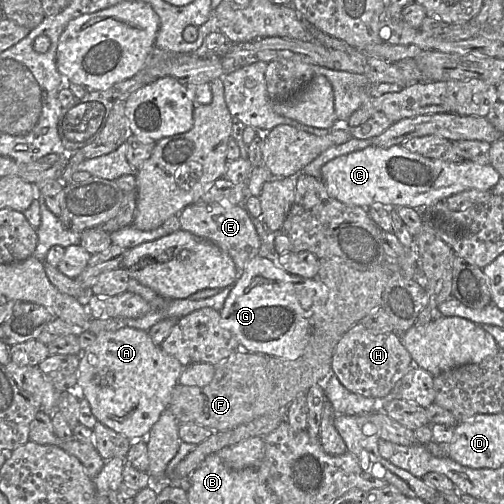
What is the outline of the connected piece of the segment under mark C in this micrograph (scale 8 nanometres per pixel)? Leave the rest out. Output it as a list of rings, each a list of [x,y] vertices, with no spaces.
[[[370,145],[326,163],[321,169],[320,180],[329,196],[348,206],[364,209],[407,206],[418,209],[470,189],[491,191],[500,178],[490,164],[430,159],[405,150],[400,145],[390,148]]]

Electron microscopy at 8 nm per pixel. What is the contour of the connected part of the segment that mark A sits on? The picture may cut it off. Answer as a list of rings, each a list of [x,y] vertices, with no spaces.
[[[124,326],[123,328],[114,332],[98,333],[95,341],[85,351],[81,351],[78,367],[77,391],[80,396],[84,397],[89,402],[91,412],[99,423],[102,423],[115,432],[125,436],[130,440],[130,443],[132,443],[138,439],[146,439],[152,426],[158,421],[162,412],[168,408],[171,393],[173,388],[178,384],[177,381],[183,368],[184,367],[176,358],[167,354],[160,348],[160,346],[153,343],[147,331]]]

